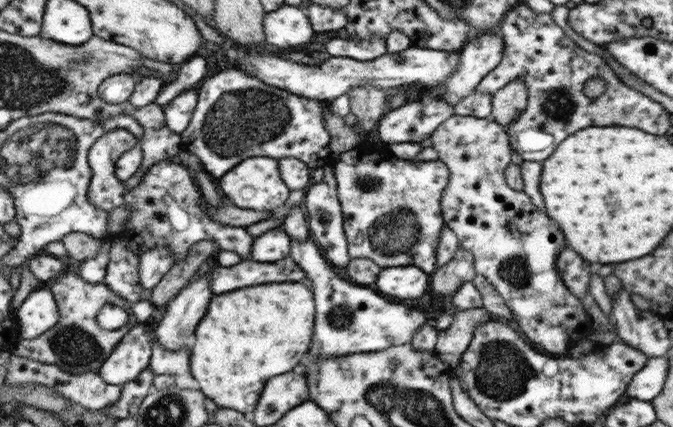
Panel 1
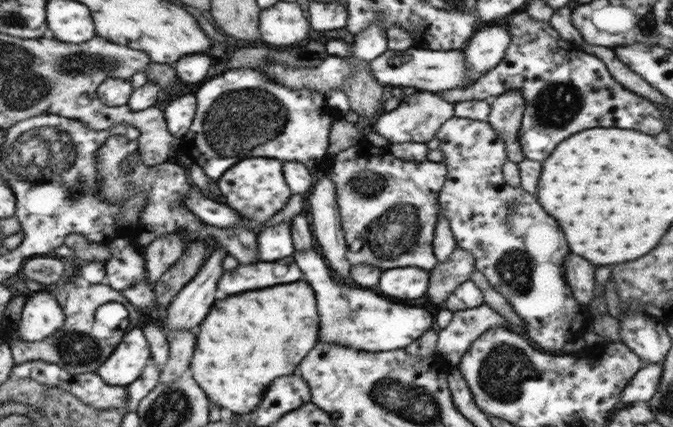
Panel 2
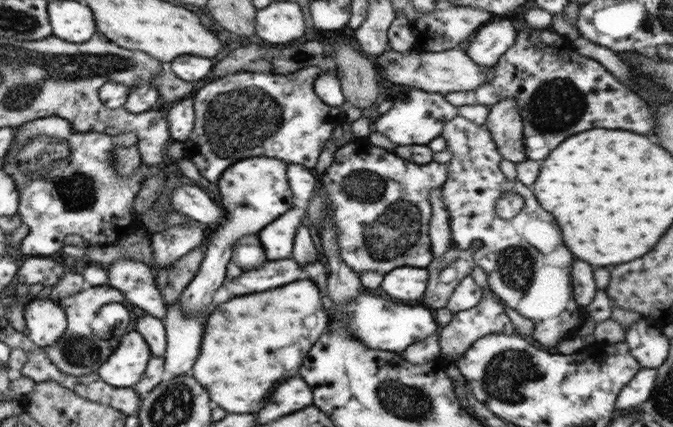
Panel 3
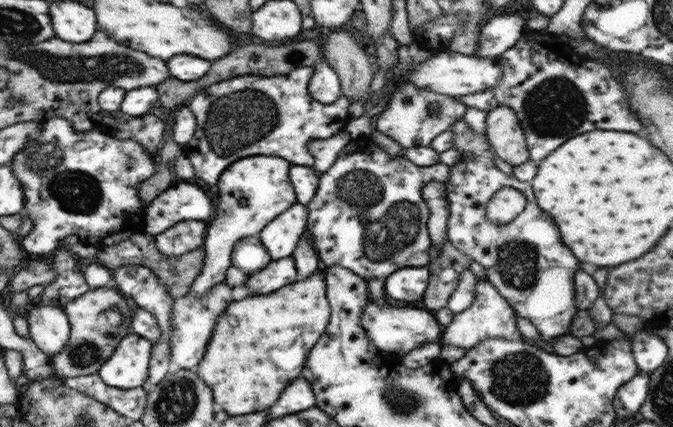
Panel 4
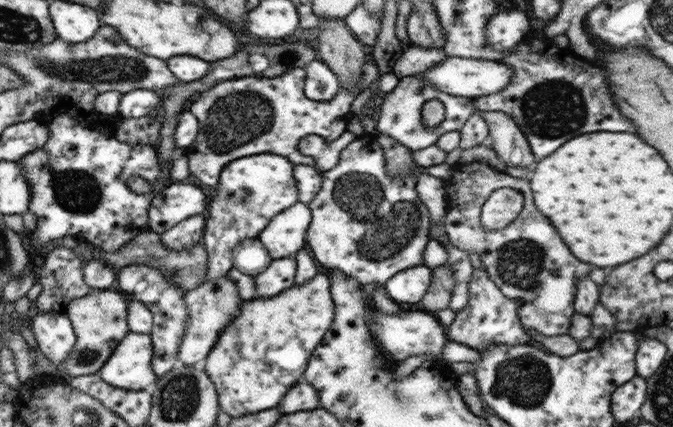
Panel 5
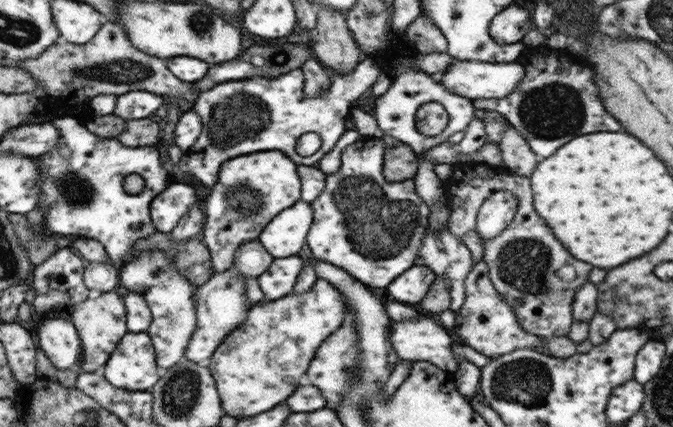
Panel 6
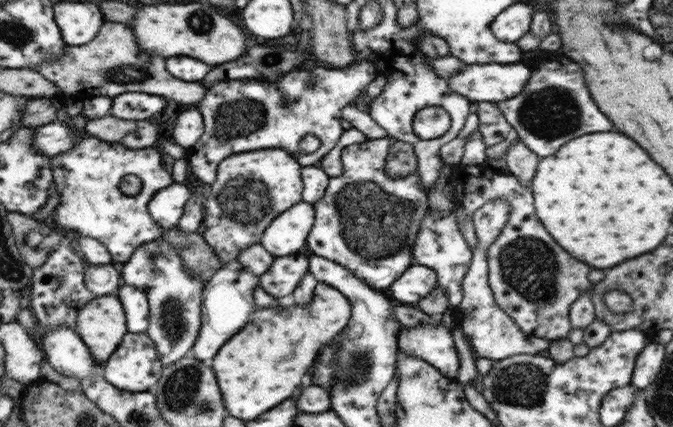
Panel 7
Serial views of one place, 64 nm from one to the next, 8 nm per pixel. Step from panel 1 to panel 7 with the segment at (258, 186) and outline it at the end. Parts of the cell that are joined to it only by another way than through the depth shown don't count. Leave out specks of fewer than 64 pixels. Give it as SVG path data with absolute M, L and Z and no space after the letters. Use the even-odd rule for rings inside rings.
M263 148L227 156L217 166L217 176L203 202L203 240L215 252L221 268L243 250L261 242L265 228L287 208L303 198L303 166L283 148Z

